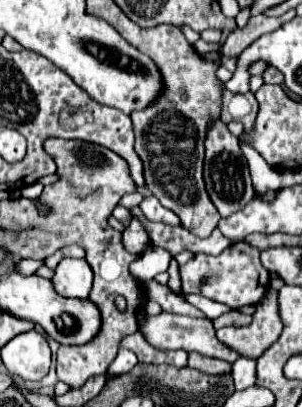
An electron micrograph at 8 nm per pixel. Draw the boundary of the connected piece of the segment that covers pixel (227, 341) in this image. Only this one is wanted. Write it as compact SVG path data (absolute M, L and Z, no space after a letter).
M267 289L265 297L257 303L257 311L253 315L251 325L247 327L223 327L217 331L217 339L223 345L229 345L241 357L257 359L269 345L277 341L281 335L281 321L277 315L277 291Z

